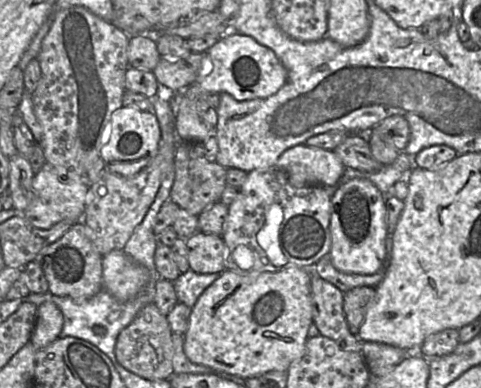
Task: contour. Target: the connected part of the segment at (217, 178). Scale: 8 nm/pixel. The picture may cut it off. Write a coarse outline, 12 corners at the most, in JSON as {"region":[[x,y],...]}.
{"region":[[179,140],[170,200],[198,216],[220,201],[227,169],[203,142]]}

